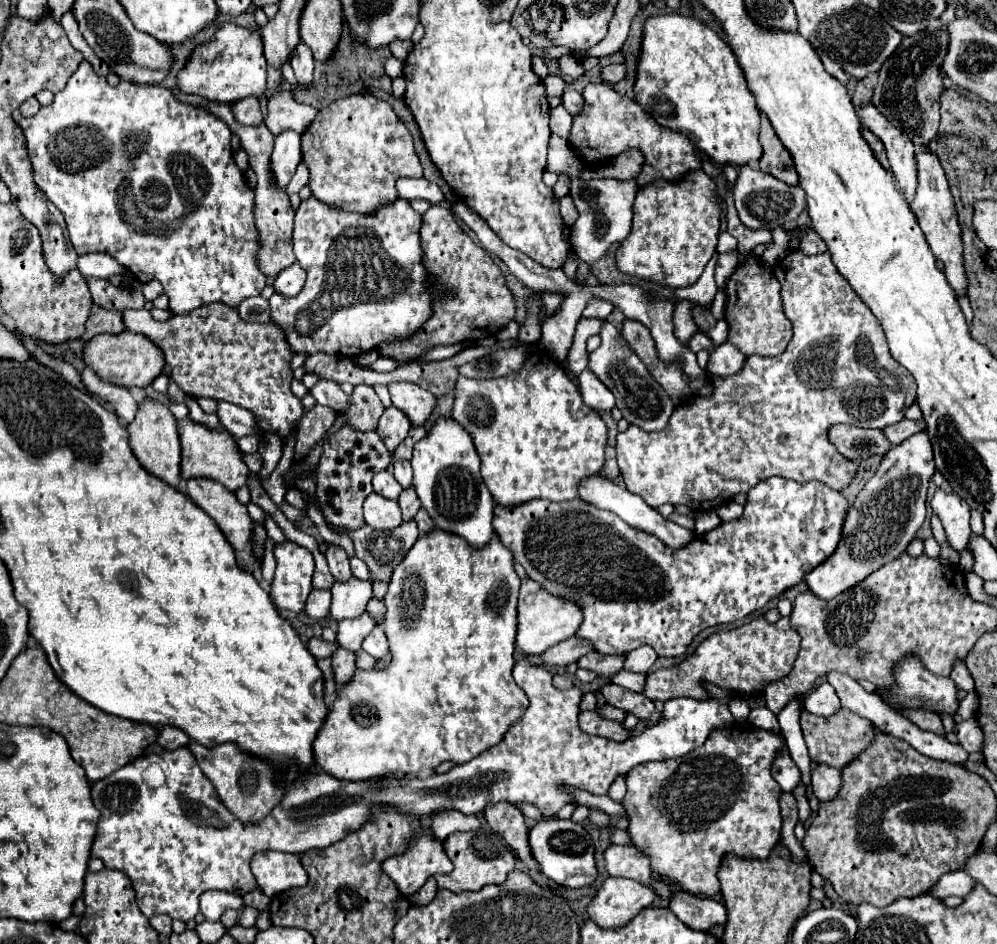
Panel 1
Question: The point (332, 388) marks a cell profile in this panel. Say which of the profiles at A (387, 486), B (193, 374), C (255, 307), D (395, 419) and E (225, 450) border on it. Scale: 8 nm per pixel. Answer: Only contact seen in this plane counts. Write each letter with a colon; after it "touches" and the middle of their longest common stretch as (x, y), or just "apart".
A: apart
B: touches (327, 407)
C: apart
D: apart
E: apart

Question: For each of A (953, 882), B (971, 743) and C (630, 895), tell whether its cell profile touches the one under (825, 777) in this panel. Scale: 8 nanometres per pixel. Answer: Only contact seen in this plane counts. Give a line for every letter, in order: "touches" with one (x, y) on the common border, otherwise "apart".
A: apart
B: apart
C: apart

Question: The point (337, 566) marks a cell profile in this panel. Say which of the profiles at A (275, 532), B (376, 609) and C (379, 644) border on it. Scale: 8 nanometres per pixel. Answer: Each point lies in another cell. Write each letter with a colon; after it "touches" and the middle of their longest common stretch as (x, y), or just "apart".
A: apart
B: apart
C: apart

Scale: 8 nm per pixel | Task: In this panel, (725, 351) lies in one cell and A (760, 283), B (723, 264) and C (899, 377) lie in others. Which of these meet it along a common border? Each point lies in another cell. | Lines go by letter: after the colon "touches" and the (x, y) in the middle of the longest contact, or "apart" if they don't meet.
A: touches (738, 348)
B: apart
C: touches (734, 373)

